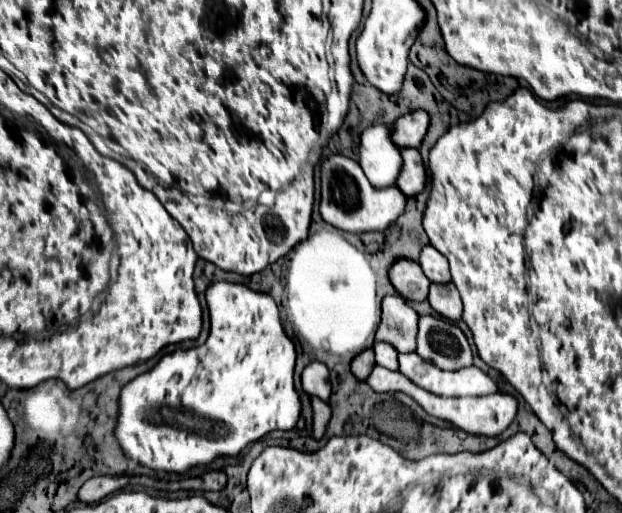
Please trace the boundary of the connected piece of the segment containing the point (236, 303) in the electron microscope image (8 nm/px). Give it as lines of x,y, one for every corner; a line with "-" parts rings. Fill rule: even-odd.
230,282
210,284
206,302
210,310
210,336
204,346
192,352
178,350
166,354
158,364
174,366
152,368
140,374
120,394
116,438
124,454
152,470
180,474
196,464
210,464
218,456
236,456
246,444
260,440
272,430
292,430
300,418
300,398
294,386
296,350
282,328
276,302
268,294
258,294

